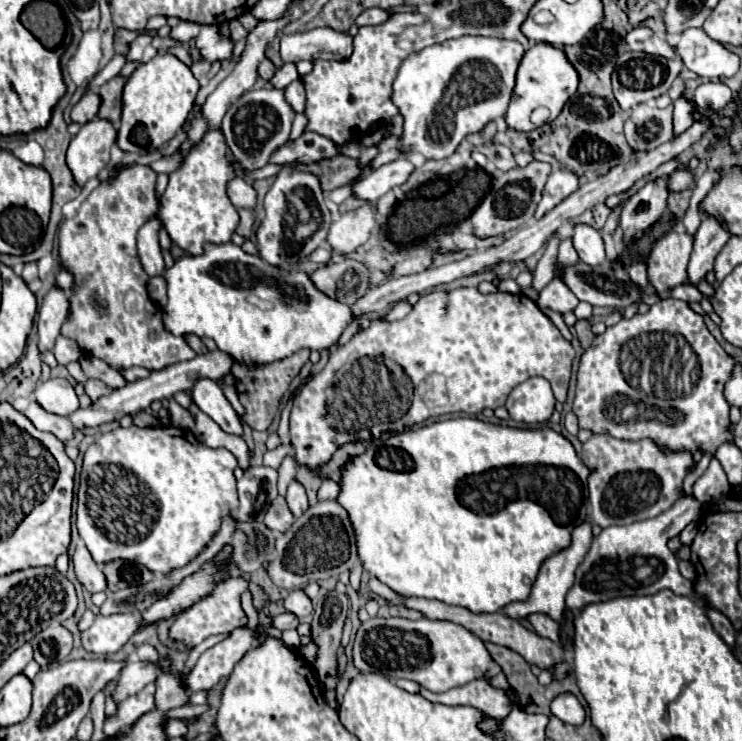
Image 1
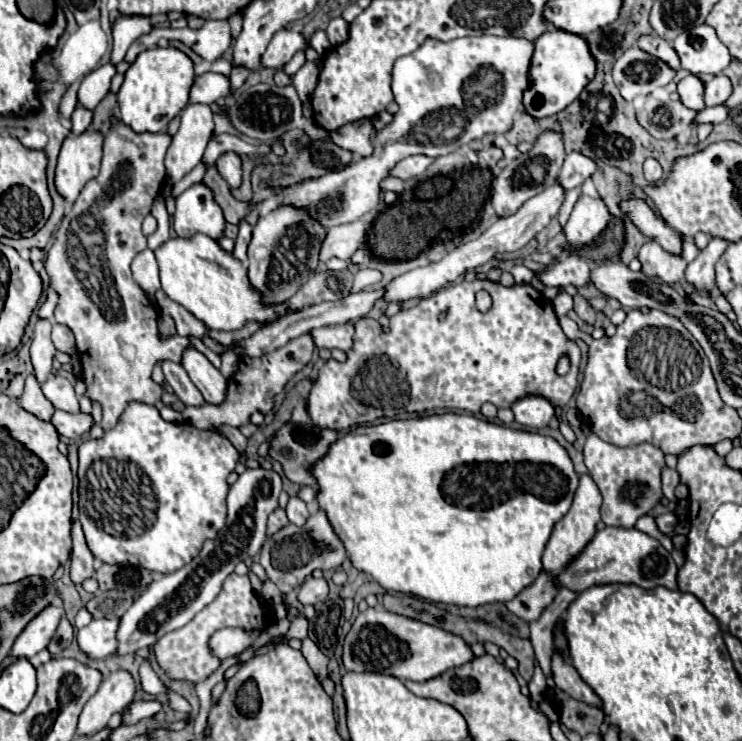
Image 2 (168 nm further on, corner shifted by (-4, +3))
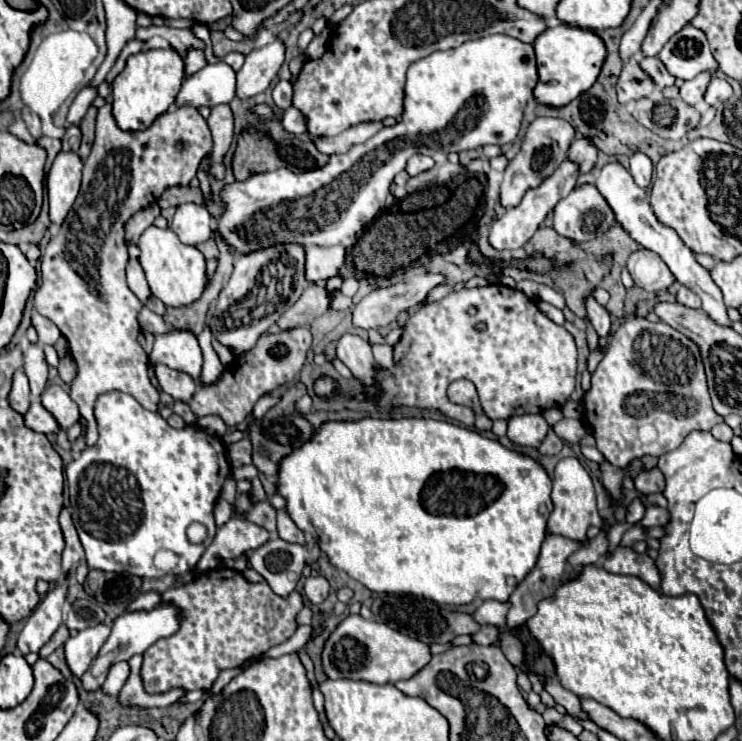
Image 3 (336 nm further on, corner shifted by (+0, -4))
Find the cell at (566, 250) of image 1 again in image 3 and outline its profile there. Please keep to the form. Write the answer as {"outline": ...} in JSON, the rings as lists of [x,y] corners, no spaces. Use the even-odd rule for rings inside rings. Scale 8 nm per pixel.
{"outline":[[[590,295],[588,301],[586,301],[586,311],[588,311],[588,319],[590,323],[594,325],[596,333],[600,337],[606,337],[610,333],[610,325],[612,325],[612,319],[610,319],[610,313],[596,303],[596,299]]]}

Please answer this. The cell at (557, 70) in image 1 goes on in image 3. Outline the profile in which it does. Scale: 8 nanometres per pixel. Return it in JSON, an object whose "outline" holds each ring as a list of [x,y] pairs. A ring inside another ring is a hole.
{"outline":[[[566,23],[546,29],[534,41],[534,49],[536,49],[538,75],[540,75],[534,95],[540,103],[552,105],[552,107],[564,107],[572,99],[576,99],[580,93],[588,91],[598,79],[598,73],[606,59],[606,45],[598,33],[590,29],[572,27]]]}

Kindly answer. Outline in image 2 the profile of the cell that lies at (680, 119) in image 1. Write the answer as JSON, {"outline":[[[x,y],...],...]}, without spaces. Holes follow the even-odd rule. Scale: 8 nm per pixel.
{"outline":[[[690,74],[678,82],[678,94],[680,94],[680,100],[686,108],[690,108],[690,110],[702,110],[704,108],[704,100],[702,100],[704,98],[704,86],[694,74]]]}

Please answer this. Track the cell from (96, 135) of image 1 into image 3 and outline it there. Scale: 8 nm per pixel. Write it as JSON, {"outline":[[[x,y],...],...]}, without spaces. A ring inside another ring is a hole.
{"outline":[[[60,151],[54,159],[48,177],[46,177],[46,191],[50,201],[50,221],[54,225],[64,223],[68,211],[78,197],[80,191],[80,177],[82,177],[82,161],[76,153]]]}

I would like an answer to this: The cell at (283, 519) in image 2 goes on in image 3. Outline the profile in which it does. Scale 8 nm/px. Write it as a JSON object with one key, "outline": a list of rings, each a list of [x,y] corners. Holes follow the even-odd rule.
{"outline":[[[232,517],[206,548],[198,565],[190,573],[204,573],[216,568],[225,559],[234,559],[244,555],[246,551],[254,551],[268,541],[268,531],[250,523]]]}

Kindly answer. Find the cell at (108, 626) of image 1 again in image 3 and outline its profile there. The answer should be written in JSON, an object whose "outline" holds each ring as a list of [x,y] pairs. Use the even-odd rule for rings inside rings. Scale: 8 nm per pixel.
{"outline":[[[96,625],[92,629],[78,631],[76,637],[70,637],[64,643],[66,665],[74,677],[80,677],[80,673],[88,669],[88,665],[92,663],[92,657],[96,657],[96,653],[108,639],[108,633],[110,633],[108,625]]]}

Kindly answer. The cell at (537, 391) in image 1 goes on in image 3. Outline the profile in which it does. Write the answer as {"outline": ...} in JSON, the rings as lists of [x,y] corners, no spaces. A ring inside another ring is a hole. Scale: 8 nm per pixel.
{"outline":[[[516,415],[508,419],[508,439],[514,445],[522,447],[538,447],[550,425],[544,421],[542,415]]]}

